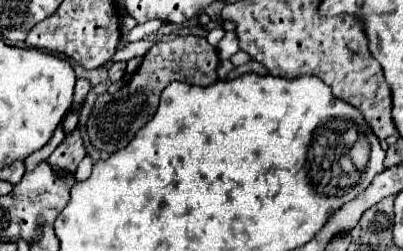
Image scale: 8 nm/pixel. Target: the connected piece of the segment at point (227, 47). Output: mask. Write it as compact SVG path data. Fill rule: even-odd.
M232 31L226 33L220 39L220 43L216 45L216 51L218 51L220 59L230 59L238 51L238 37L236 37L236 33L232 33Z

